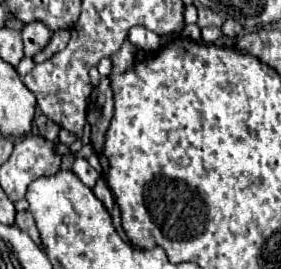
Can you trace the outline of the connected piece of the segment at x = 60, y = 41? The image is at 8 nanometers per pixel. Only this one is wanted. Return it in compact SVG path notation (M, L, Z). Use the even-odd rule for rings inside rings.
M59 29L59 31L55 31L55 33L51 35L47 47L45 47L41 53L37 53L37 55L33 57L33 61L35 61L35 63L47 61L47 57L55 55L59 49L65 49L67 43L69 43L69 29Z

